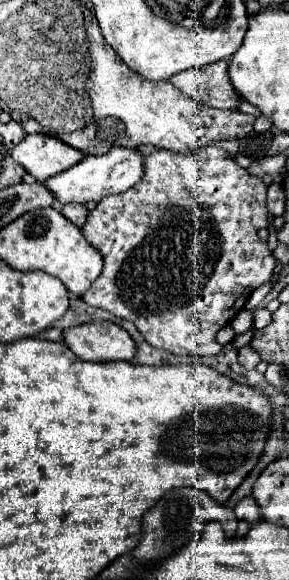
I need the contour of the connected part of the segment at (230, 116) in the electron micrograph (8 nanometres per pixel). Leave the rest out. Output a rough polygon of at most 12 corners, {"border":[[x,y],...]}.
{"border":[[87,16],[93,132],[85,152],[193,154],[245,138],[253,116],[197,104],[131,70]]}

